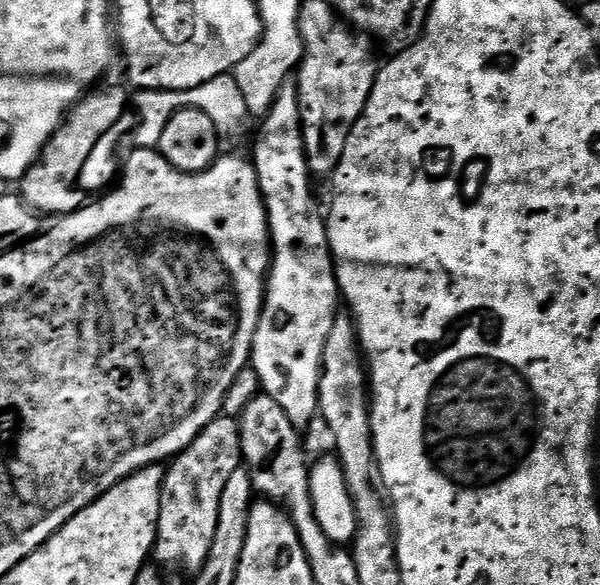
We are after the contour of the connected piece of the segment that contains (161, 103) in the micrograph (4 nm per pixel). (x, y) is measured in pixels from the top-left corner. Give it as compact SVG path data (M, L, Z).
M227 74L217 76L192 90L160 90L159 88L148 88L137 93L138 95L138 129L134 132L134 148L157 149L162 133L162 125L169 122L170 118L185 108L198 108L216 126L219 137L226 140L242 140L246 136L246 127L252 123L252 117L248 105L240 92L235 77Z

